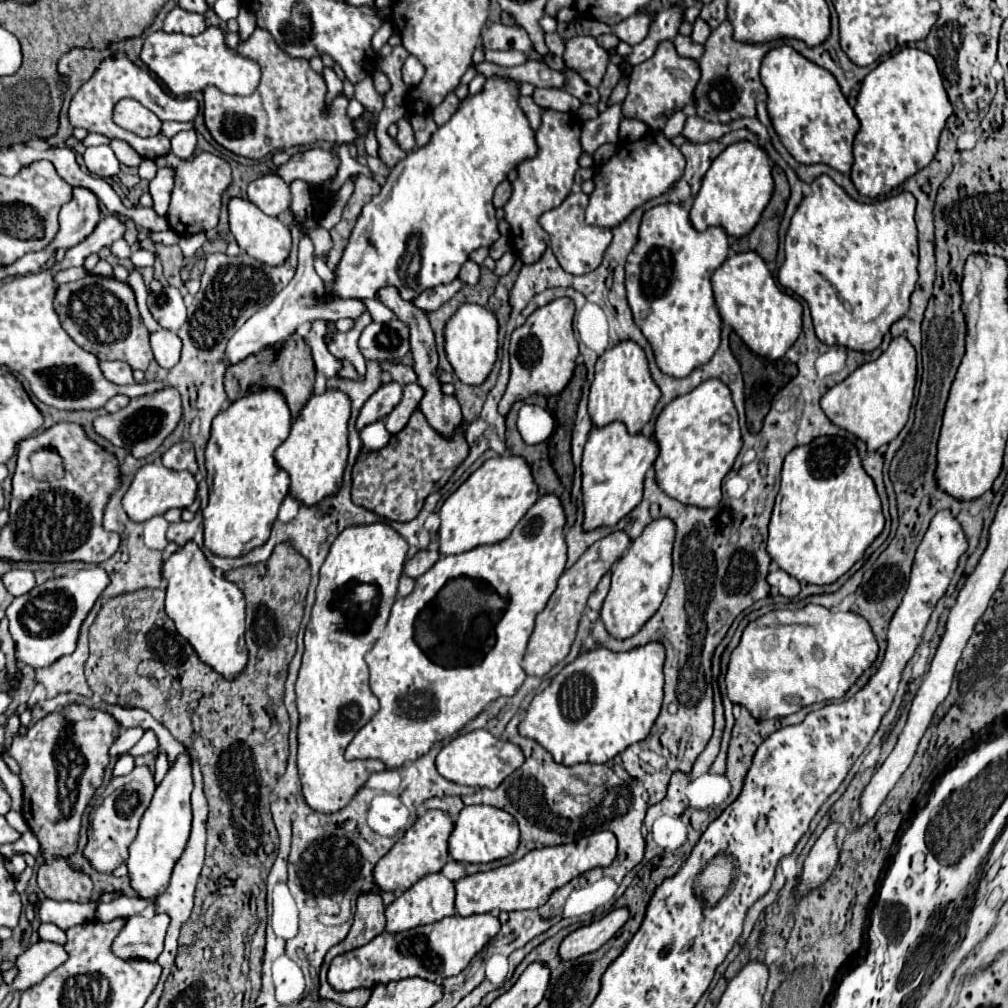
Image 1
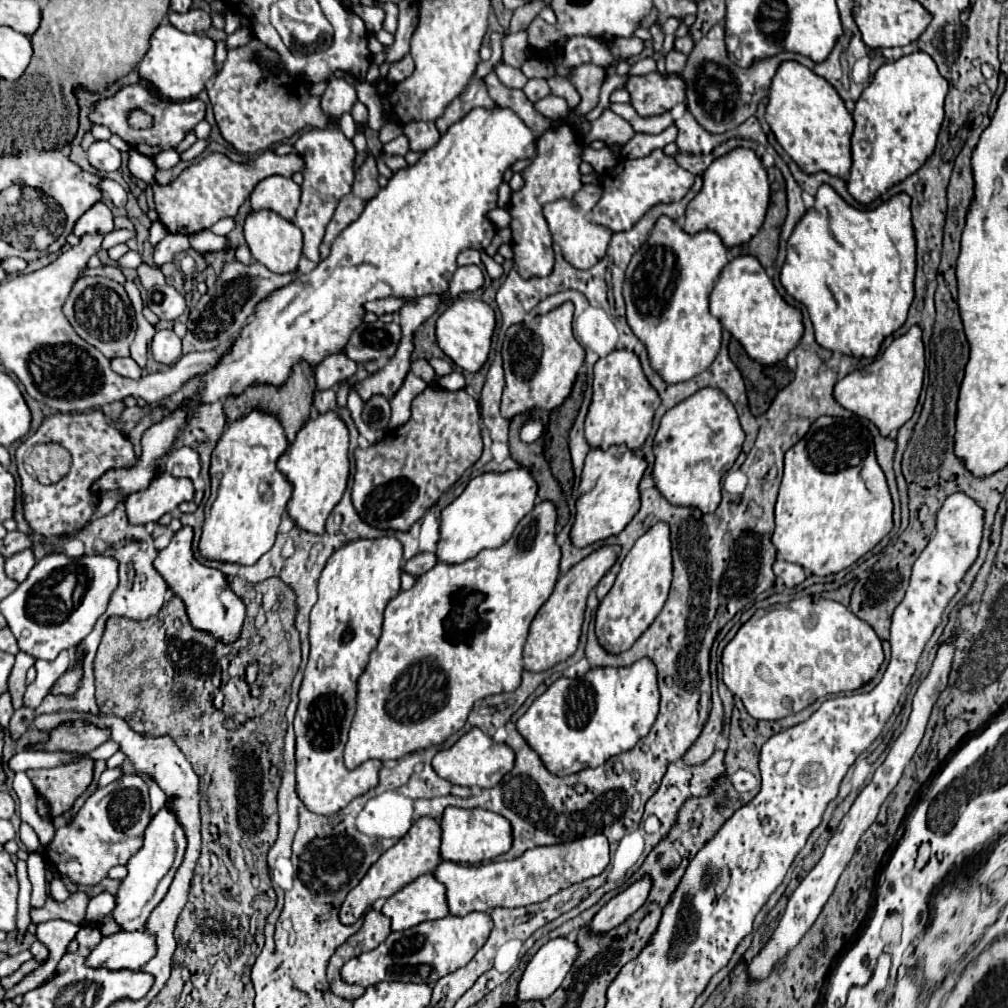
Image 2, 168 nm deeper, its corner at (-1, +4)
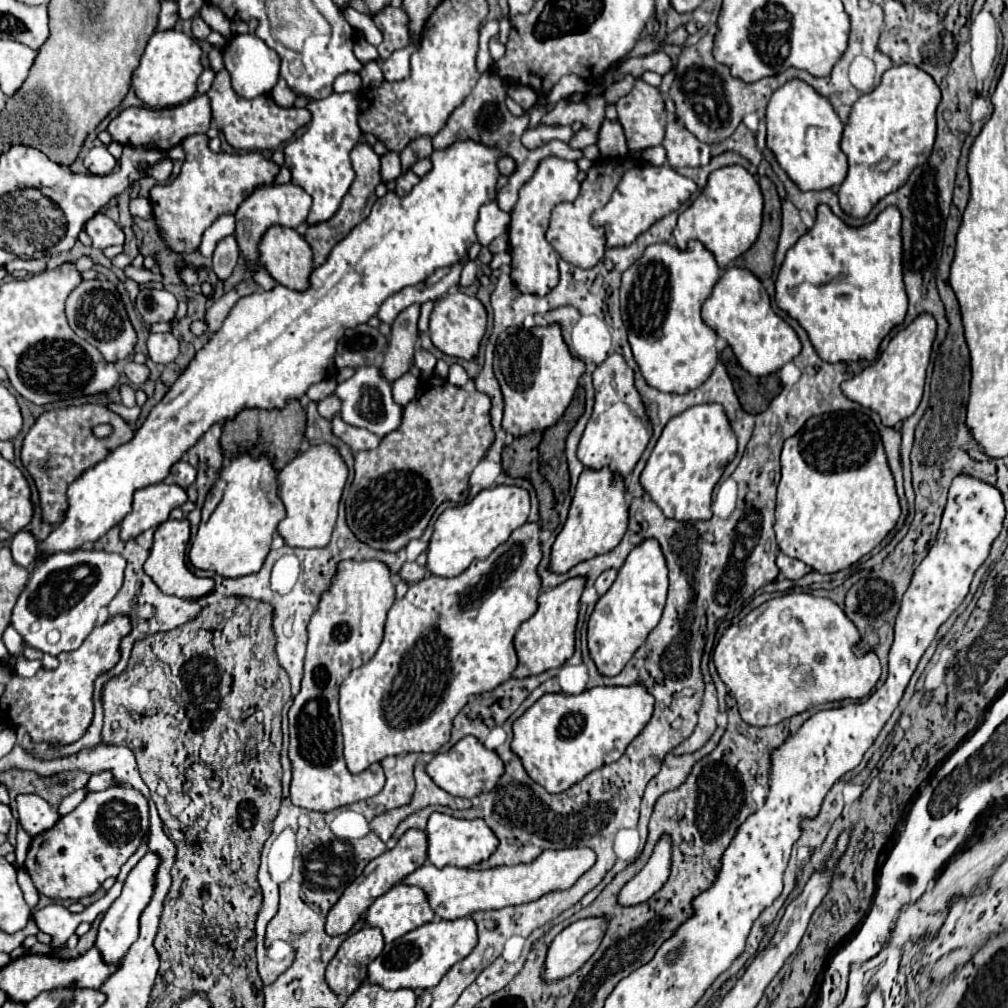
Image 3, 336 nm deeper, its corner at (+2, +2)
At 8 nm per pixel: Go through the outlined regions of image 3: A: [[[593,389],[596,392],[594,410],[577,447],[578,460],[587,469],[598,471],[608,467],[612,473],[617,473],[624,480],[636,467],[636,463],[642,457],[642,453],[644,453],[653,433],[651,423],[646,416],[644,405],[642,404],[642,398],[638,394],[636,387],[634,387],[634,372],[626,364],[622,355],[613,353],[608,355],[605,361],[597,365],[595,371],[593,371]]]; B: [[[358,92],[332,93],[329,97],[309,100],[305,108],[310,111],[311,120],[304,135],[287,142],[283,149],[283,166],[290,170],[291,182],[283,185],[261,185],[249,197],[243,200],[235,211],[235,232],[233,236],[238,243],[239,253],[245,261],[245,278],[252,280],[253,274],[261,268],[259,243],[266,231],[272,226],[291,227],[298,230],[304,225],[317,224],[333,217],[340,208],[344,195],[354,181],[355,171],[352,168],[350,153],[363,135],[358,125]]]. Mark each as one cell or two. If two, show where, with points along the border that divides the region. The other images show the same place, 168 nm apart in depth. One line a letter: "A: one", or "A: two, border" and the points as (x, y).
A: one
B: two, border (291, 181), (299, 186), (312, 201), (304, 222), (305, 224)

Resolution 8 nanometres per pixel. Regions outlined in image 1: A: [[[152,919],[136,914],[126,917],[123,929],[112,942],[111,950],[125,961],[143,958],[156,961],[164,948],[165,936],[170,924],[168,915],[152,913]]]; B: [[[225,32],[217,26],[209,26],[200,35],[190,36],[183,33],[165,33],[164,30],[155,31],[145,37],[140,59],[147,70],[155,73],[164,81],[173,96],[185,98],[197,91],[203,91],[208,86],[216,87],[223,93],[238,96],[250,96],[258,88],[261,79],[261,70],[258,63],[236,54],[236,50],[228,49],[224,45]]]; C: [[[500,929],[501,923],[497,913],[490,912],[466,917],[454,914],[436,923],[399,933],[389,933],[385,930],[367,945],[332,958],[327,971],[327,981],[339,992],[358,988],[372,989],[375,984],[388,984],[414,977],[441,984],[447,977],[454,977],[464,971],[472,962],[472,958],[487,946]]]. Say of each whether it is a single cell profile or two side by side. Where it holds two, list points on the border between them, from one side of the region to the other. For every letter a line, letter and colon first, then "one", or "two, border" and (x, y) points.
A: one
B: one
C: one

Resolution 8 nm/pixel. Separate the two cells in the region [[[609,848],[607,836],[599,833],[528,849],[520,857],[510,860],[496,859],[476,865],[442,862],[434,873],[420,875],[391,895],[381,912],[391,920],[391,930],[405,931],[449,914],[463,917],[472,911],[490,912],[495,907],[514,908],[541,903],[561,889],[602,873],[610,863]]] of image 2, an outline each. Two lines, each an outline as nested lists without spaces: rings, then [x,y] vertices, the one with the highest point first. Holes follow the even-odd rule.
[[[593,834],[590,836],[575,837],[566,842],[539,846],[534,849],[528,849],[520,857],[510,860],[492,860],[484,864],[468,865],[455,862],[442,862],[435,869],[434,875],[447,887],[447,903],[449,913],[456,917],[463,917],[472,911],[490,912],[495,907],[525,907],[534,903],[541,903],[555,895],[561,889],[570,887],[575,883],[584,882],[584,880],[597,876],[610,863],[610,844],[607,836],[604,834]]]
[[[434,873],[420,875],[391,895],[381,912],[391,920],[393,931],[405,931],[424,921],[442,919],[450,914],[447,887]]]

